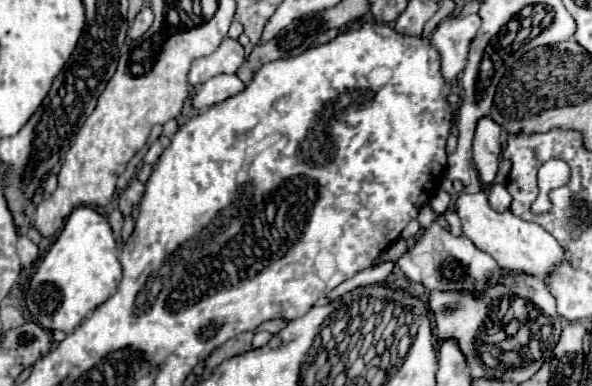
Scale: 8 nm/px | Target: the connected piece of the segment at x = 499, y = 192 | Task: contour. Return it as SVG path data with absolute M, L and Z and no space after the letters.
M498 183L492 187L492 193L488 193L488 199L490 199L492 209L496 211L508 211L512 203L512 195L506 191L504 185L498 185Z

